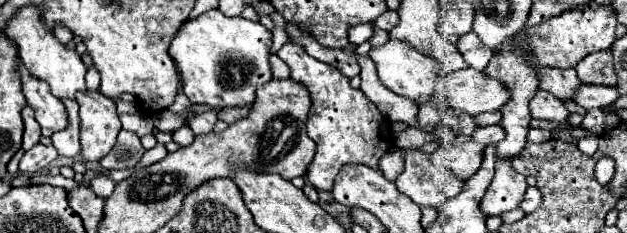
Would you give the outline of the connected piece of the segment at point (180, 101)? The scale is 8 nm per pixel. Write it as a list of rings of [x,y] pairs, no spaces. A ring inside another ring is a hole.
[[[180,83],[178,95],[176,95],[174,103],[170,105],[170,111],[174,111],[174,113],[182,113],[182,115],[188,119],[188,117],[192,117],[192,113],[188,113],[188,111],[186,111],[190,105],[192,105],[192,103],[190,103],[190,101],[186,101],[186,95],[182,93],[182,83]]]

